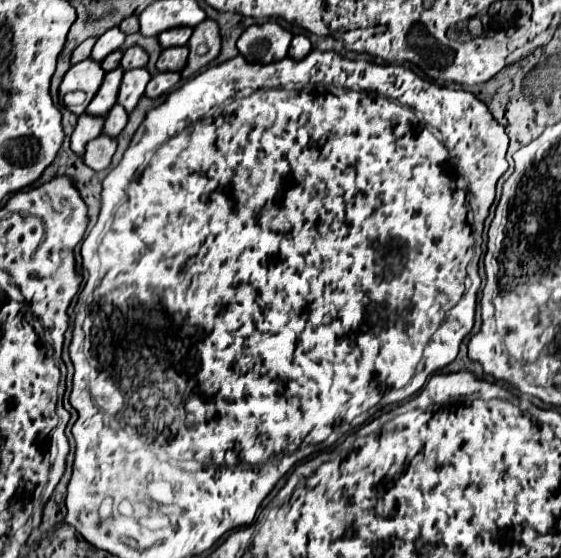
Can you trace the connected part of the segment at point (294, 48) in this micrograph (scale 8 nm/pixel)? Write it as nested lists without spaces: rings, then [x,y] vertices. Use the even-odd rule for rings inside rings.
[[[295,35],[289,45],[289,57],[301,61],[303,57],[307,57],[307,53],[311,53],[311,41],[305,35]]]

